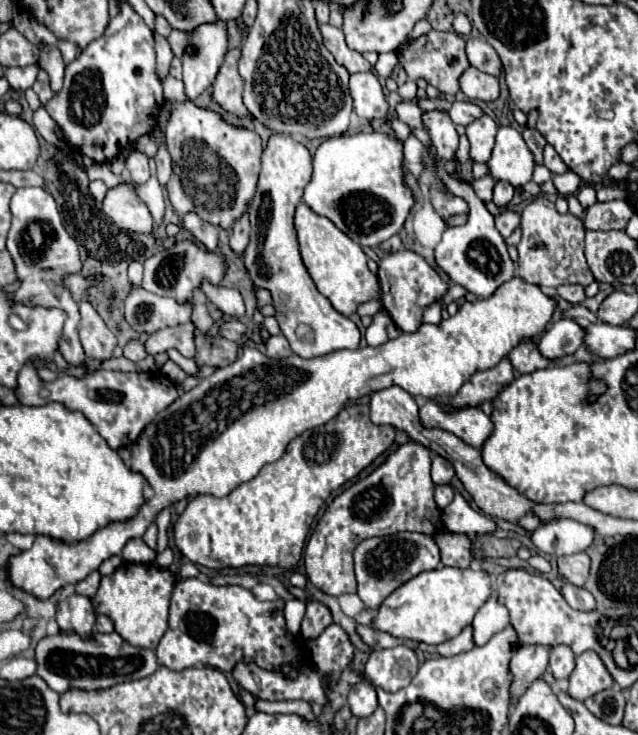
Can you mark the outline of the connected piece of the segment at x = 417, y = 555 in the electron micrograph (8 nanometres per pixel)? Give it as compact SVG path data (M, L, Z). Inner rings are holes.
M402 532L394 536L368 538L362 540L354 552L356 578L358 578L358 596L366 602L368 608L376 610L386 596L400 588L410 578L418 576L424 570L434 570L440 564L440 552L436 542L418 532Z

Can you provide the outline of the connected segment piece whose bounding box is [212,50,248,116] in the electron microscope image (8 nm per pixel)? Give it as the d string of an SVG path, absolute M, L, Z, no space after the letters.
M230 50L224 58L224 64L214 80L212 98L228 112L236 116L248 116L246 106L242 104L242 78L238 74L238 58L240 50Z

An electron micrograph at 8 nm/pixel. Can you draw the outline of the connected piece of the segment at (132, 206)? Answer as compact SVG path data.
M134 184L108 190L102 210L118 228L148 234L152 232L152 216L148 206L134 194L132 186Z

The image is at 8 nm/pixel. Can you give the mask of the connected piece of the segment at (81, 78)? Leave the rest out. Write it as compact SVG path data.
M124 2L120 6L120 14L110 20L106 32L98 40L88 44L78 54L78 58L66 66L62 90L54 94L54 98L44 104L44 108L60 126L66 142L72 146L74 152L92 158L96 164L104 164L114 160L124 144L134 144L140 136L150 134L156 128L156 118L162 104L162 82L156 74L156 52L152 32L144 24L144 20L132 10L132 6Z

